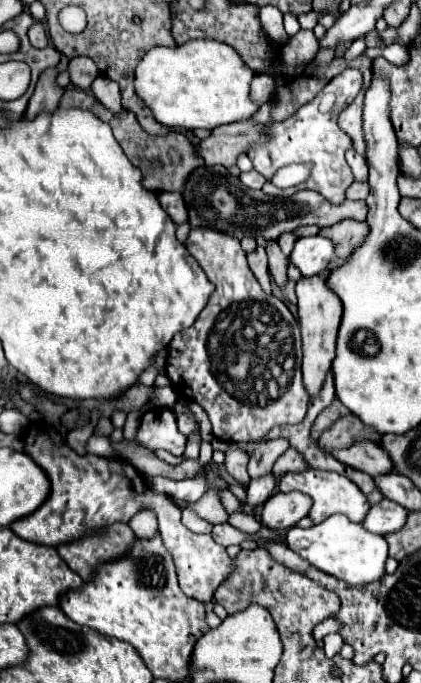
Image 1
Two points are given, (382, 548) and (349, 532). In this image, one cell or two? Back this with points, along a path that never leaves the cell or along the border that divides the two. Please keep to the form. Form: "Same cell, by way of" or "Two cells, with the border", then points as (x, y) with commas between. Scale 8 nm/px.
Same cell, by way of (366, 537)

